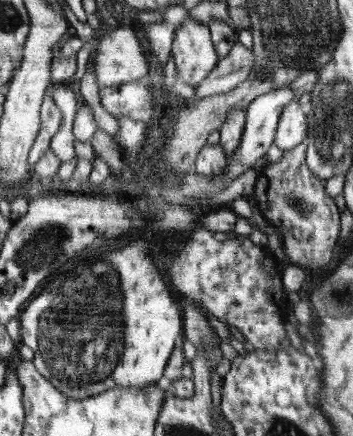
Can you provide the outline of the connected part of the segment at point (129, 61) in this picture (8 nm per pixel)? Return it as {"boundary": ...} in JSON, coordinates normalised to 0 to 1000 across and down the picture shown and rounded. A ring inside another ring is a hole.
{"boundary":[[[351,57],[289,85],[269,154],[283,202],[416,181],[425,144],[414,140],[391,78],[380,62]]]}

